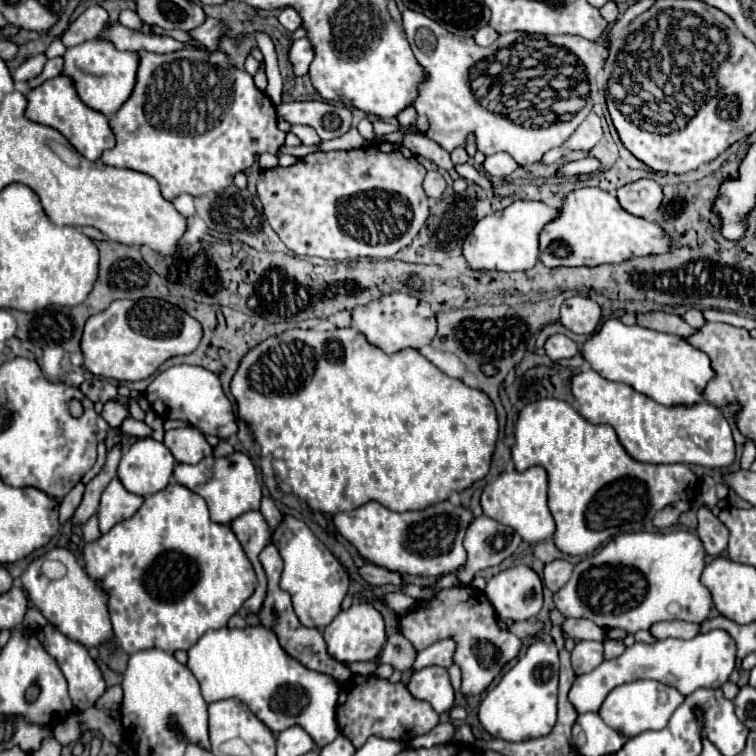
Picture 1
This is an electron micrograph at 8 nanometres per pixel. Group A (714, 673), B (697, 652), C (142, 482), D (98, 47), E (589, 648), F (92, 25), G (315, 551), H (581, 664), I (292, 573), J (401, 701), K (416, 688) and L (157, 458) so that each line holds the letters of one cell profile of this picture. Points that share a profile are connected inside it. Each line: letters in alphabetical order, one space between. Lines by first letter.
A B
C L
D
E H
F
G I
J
K

